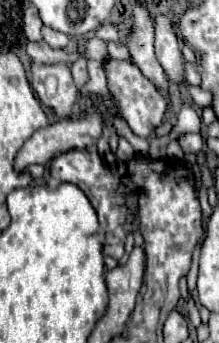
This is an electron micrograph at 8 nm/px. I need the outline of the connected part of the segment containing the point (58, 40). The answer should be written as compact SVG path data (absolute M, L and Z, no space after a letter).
M48 26L42 28L42 36L44 36L44 42L48 42L48 46L52 46L52 48L66 48L68 42L70 42L70 38L66 34L56 32L56 30L48 28Z

